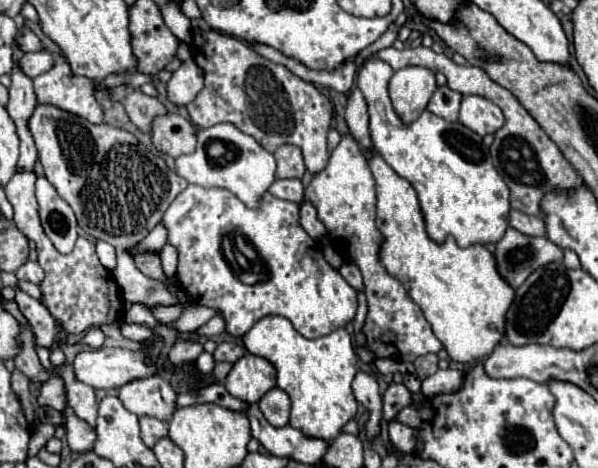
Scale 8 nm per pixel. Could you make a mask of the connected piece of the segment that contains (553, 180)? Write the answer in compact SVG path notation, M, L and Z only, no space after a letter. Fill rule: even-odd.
M391 46L391 48L379 50L375 54L375 58L387 60L393 70L399 70L399 68L405 68L405 66L425 66L433 72L443 72L451 90L457 90L461 94L483 96L483 98L495 102L501 108L501 112L505 116L505 124L495 132L495 140L491 144L491 158L493 158L495 170L499 172L503 182L509 186L511 208L521 210L525 214L543 216L539 202L547 194L547 190L551 190L551 188L571 190L579 184L579 176L577 176L575 168L565 160L565 156L555 146L555 142L543 132L543 128L535 122L535 118L519 104L519 100L507 88L493 82L485 74L483 68L477 68L477 66L471 66L471 64L459 66L451 58L447 58L445 54L437 54L437 52L433 52L431 48L425 48L425 46L417 46L417 48L405 46L401 50Z

